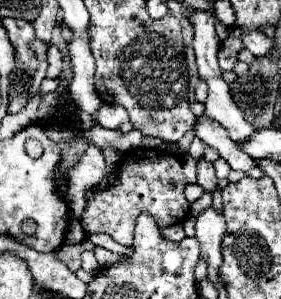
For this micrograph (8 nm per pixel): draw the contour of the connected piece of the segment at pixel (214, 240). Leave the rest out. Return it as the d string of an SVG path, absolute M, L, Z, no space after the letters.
M212 204L202 210L196 218L196 238L202 248L202 258L208 264L208 278L220 282L218 278L218 268L222 264L222 236L226 230L226 220L222 210L214 208Z

